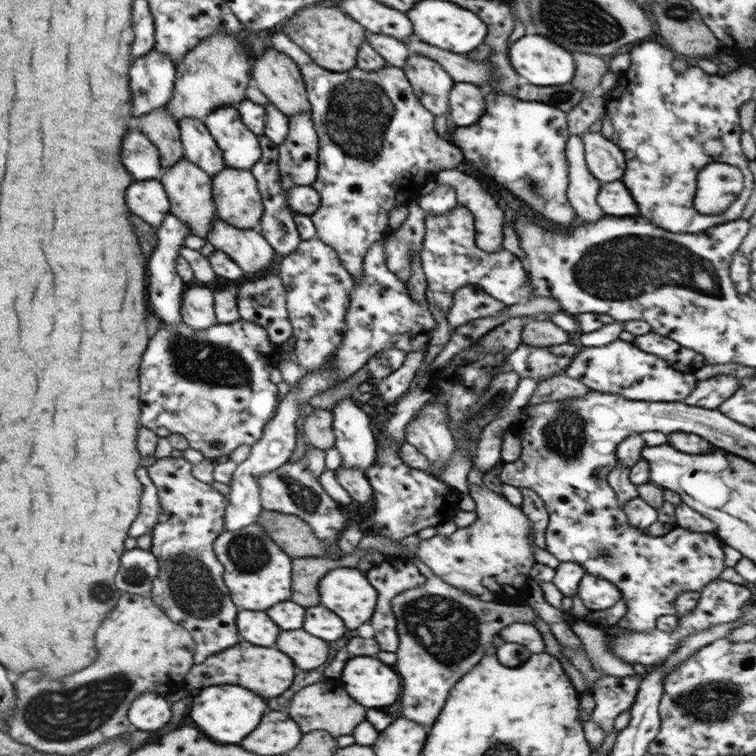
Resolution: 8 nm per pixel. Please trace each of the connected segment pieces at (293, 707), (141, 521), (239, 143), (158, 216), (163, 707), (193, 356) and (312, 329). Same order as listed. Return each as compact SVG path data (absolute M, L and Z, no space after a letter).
M326 680L326 682L318 682L314 686L306 686L304 690L296 692L292 702L290 702L290 708L288 708L288 714L290 718L294 718L300 726L300 730L306 734L306 732L312 732L312 730L326 730L328 734L332 734L334 738L338 736L348 736L352 734L354 726L358 726L358 722L364 722L366 720L366 708L356 704L344 690L344 686L336 680Z
M138 467L136 476L143 486L138 518L130 526L130 536L138 538L157 524L161 511L156 485L151 481L146 467Z
M234 104L217 108L202 121L222 150L226 167L251 170L261 159L259 136L241 121Z
M156 179L135 181L129 186L128 203L130 212L158 230L164 217L170 212L169 201L164 185Z
M158 692L140 694L129 709L132 729L138 731L158 731L164 728L171 718L170 704L166 701L166 697Z
M243 318L228 324L217 322L204 330L194 330L184 322L168 324L162 320L149 343L150 350L146 350L141 362L142 402L146 402L143 427L162 438L182 434L190 448L213 460L230 455L242 444L253 445L260 440L264 426L279 406L278 387L269 379L270 371L283 361L281 347L270 342L265 328Z
M301 240L292 253L278 260L278 274L286 290L289 321L296 338L294 354L297 363L308 371L321 371L332 362L337 346L344 338L347 329L345 314L356 280L343 266L338 254L322 240Z

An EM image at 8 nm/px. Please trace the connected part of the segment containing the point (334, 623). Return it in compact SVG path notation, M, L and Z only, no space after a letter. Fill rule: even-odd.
M324 606L306 608L306 622L302 628L322 640L328 640L328 642L342 638L344 630L346 630L342 624L342 618L338 618Z

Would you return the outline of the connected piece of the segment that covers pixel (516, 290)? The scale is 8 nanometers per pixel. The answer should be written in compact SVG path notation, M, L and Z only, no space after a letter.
M463 204L457 205L446 214L425 215L426 235L420 251L422 269L427 288L426 300L440 306L445 314L454 304L454 294L462 286L478 286L488 296L496 298L506 306L532 299L530 277L527 275L522 260L502 248L488 252L476 246L475 217Z

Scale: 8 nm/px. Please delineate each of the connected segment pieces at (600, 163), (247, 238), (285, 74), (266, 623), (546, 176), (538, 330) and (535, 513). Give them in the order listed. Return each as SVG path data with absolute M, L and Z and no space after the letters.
M602 133L582 134L587 169L601 184L621 180L626 170L626 161L621 148Z
M214 218L212 231L208 233L206 242L215 250L220 250L236 262L245 272L246 277L267 274L272 268L274 250L254 229L238 229L220 218Z
M267 47L265 53L252 62L251 80L253 85L266 95L269 102L276 105L287 117L311 110L300 69L293 59L283 52Z
M242 610L238 612L238 634L256 646L272 646L278 640L280 628L268 618L266 612L254 612L254 610Z
M485 91L483 97L484 114L470 126L450 127L448 141L457 145L464 160L478 172L490 176L544 220L567 229L574 226L579 219L567 197L569 164L565 152L570 135L567 114L540 101L518 100L514 94L504 96Z
M527 319L521 333L521 344L546 348L568 342L568 333L552 321Z
M522 488L521 491L523 502L520 505L520 509L530 519L531 526L535 532L533 544L538 548L545 549L547 547L545 532L549 523L549 514L546 507L544 507L544 501L529 488Z

